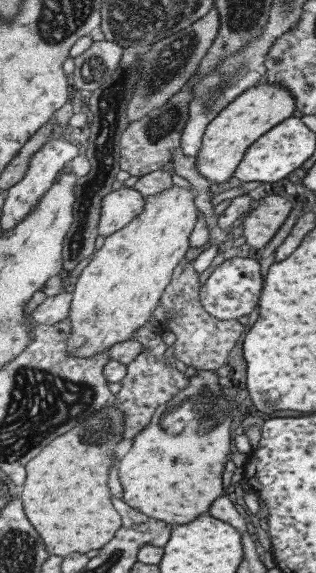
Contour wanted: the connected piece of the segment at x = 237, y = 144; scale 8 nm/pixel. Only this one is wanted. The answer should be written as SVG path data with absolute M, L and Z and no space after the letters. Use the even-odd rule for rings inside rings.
M260 82L245 90L227 104L206 127L201 149L196 157L196 168L204 178L214 184L227 182L235 173L249 146L296 111L296 99L288 87L276 83Z

